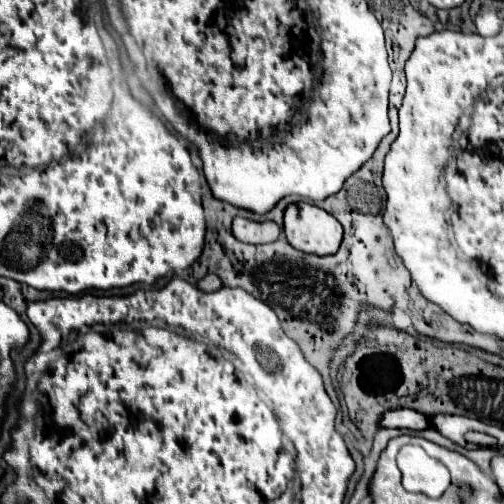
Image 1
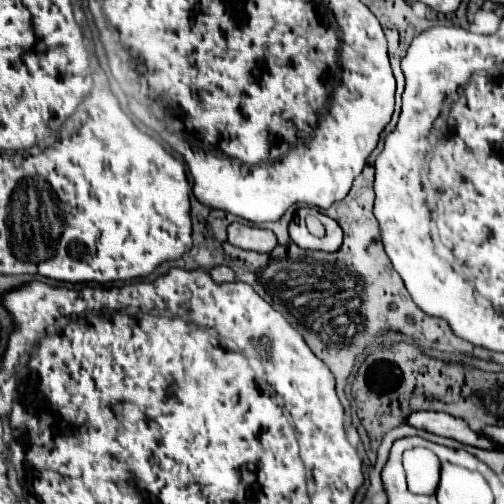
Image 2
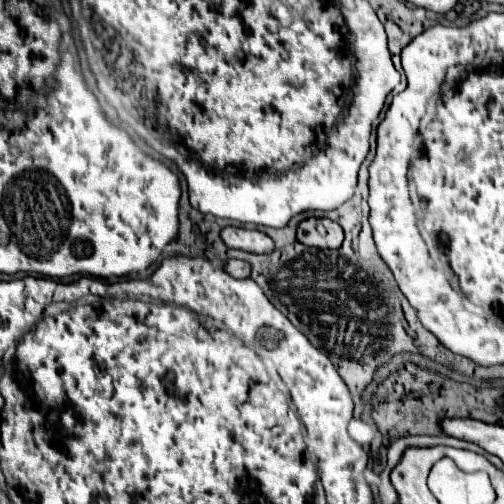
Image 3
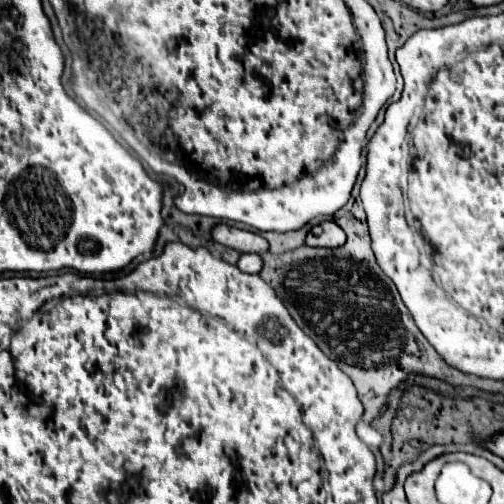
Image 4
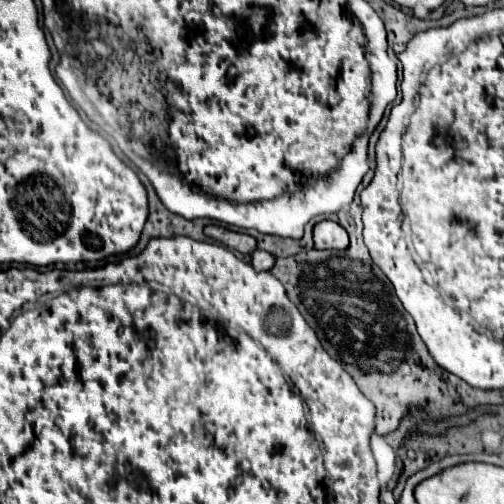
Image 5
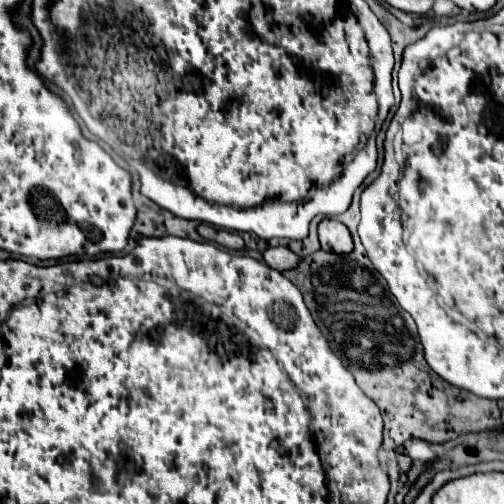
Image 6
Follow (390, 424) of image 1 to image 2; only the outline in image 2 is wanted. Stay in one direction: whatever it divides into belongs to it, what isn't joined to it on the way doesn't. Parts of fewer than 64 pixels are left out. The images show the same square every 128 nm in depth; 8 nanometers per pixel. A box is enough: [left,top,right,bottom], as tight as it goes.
[406,412,492,448]

